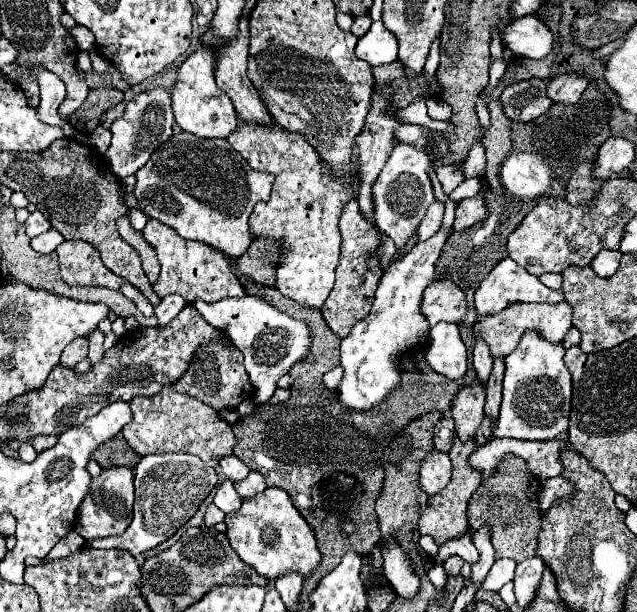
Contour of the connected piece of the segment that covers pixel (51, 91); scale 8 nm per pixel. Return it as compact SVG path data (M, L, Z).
M44 68L32 70L32 72L36 72L38 84L40 84L38 118L40 118L44 124L56 124L56 122L60 122L56 108L62 104L62 100L64 100L64 96L66 96L66 86L64 86L64 82L62 82L56 74L52 74L52 72L44 70Z

